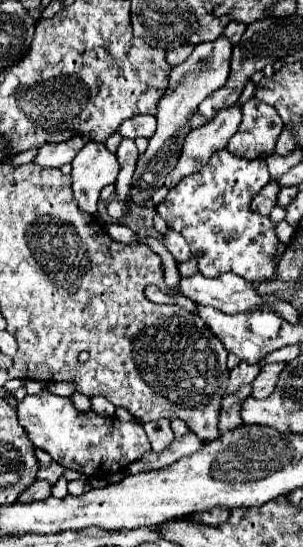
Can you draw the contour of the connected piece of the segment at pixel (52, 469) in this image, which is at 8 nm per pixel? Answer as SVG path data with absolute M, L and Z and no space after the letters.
M36 449L36 459L38 459L38 463L40 463L40 469L38 469L38 481L50 481L50 483L56 483L58 481L58 477L64 473L66 477L68 477L68 481L70 479L84 479L84 481L88 481L90 483L90 479L88 477L84 477L84 475L76 475L76 471L68 471L66 467L60 467L58 463L54 463L52 459L50 459L50 455L46 455L46 451L42 451L42 449Z

